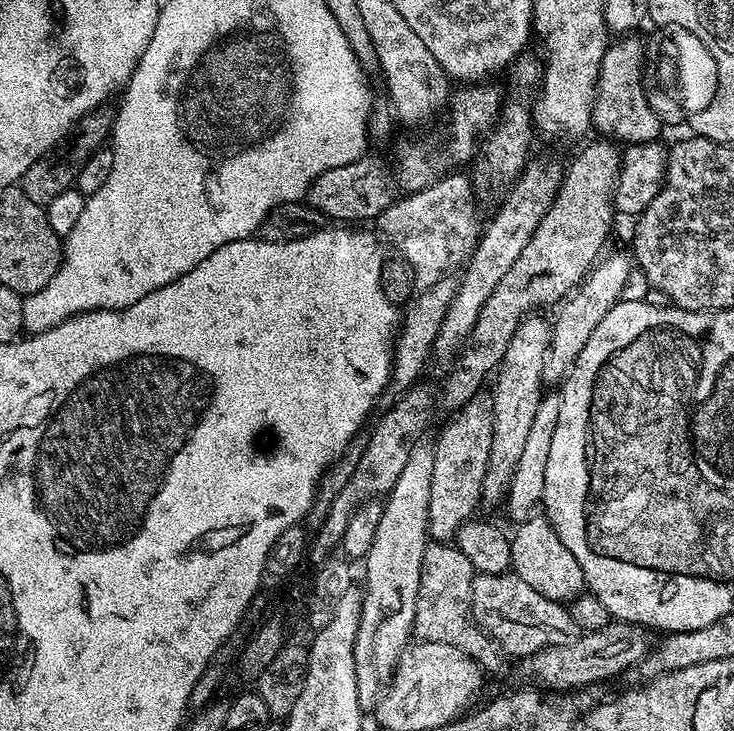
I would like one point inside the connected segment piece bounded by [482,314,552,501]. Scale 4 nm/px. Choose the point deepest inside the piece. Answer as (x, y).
(515, 397)

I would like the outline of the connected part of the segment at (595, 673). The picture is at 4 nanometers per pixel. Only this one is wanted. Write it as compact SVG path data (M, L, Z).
M612 620L602 630L586 632L569 639L567 644L548 644L545 648L538 649L537 652L531 652L528 656L519 661L520 668L532 680L538 680L550 690L576 690L572 688L582 688L586 684L596 684L610 676L616 676L626 668L632 668L641 663L647 657L650 651L648 644L649 633L638 624L628 624L624 620Z

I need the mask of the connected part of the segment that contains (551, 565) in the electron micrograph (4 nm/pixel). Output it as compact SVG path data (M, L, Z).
M532 514L519 525L515 533L511 533L512 566L511 571L526 582L526 586L534 586L538 594L557 602L571 602L585 591L582 566L578 566L578 558L566 550L566 546L558 538L556 528L544 514Z

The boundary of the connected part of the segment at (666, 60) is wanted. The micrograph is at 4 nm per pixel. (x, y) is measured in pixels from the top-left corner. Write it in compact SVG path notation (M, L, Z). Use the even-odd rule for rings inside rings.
M670 24L659 29L656 41L650 44L650 51L646 60L650 65L650 72L657 76L666 87L672 88L676 84L676 79L680 76L680 81L676 84L676 104L685 114L691 114L702 110L708 105L716 93L716 63L714 57L710 55L710 50L702 46L702 38L690 30L686 30L677 24ZM700 72L705 72L704 81L695 84Z

